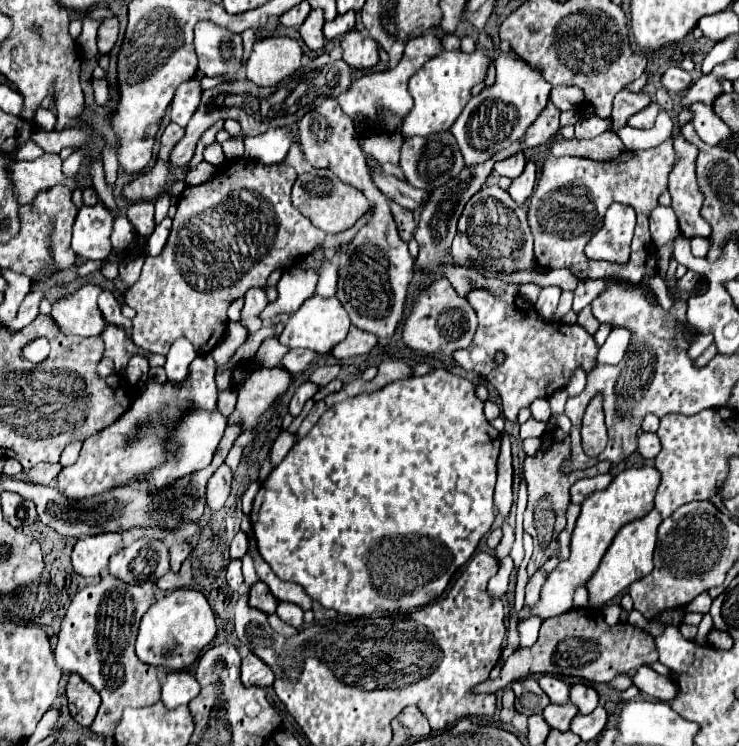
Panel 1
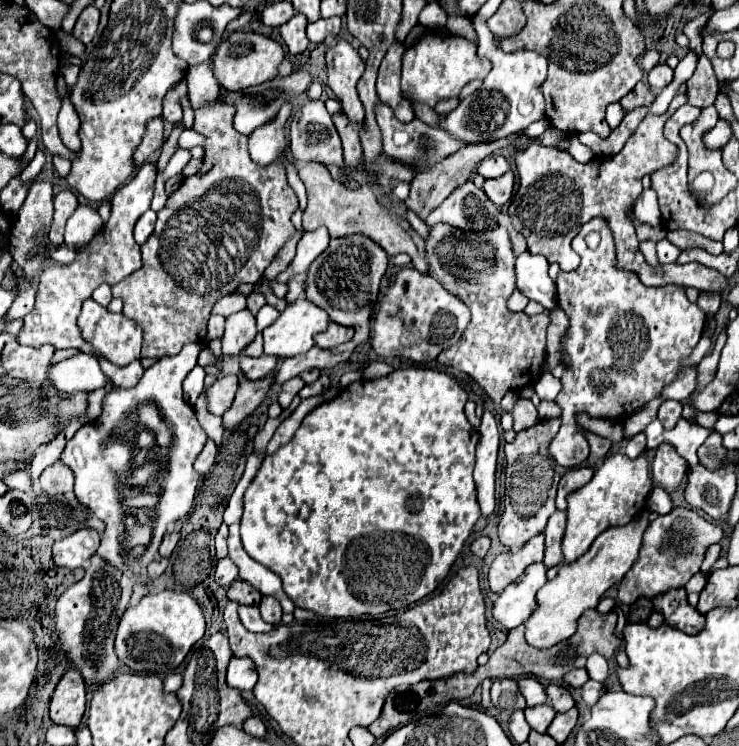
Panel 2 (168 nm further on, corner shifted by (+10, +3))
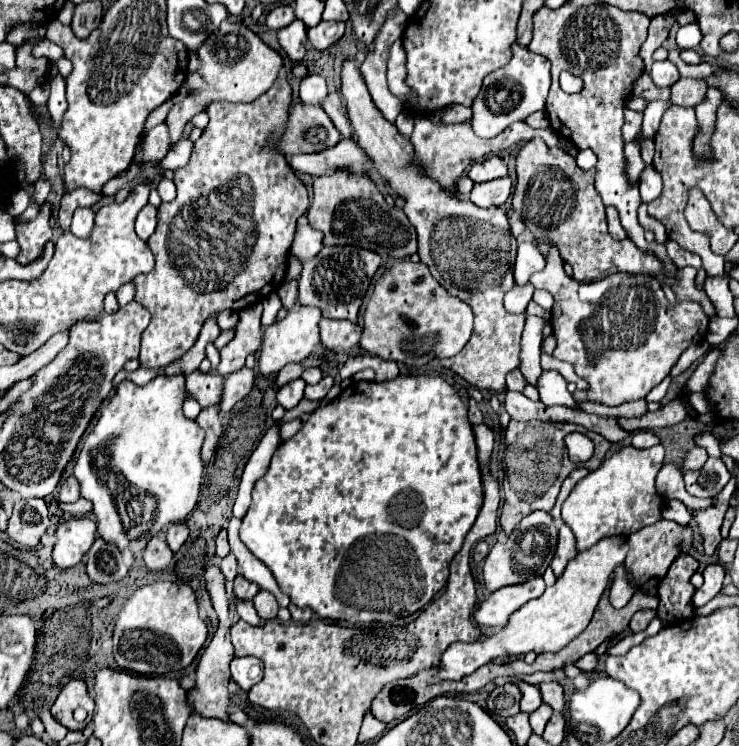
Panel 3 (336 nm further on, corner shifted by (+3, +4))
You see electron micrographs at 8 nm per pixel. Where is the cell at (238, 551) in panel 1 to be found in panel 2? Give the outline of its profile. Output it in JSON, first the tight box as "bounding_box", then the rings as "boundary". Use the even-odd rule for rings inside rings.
{"bounding_box":[215,523,227,559],"boundary":[[[223,523],[215,535],[215,555],[217,559],[227,557],[227,545],[225,545],[225,537],[227,537],[227,525]]]}

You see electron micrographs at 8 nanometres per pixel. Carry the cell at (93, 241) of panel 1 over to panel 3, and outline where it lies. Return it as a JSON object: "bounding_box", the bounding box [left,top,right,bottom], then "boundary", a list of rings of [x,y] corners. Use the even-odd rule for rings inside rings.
{"bounding_box":[72,208,94,238],"boundary":[[[80,208],[74,212],[72,218],[72,234],[78,238],[88,238],[94,230],[94,210],[92,208]]]}

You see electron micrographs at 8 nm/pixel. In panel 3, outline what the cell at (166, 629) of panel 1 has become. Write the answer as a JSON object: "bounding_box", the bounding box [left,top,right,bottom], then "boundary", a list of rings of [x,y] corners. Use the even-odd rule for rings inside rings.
{"bounding_box":[114,582,208,676],"boundary":[[[154,582],[138,588],[124,604],[114,626],[114,660],[120,668],[148,676],[184,670],[204,646],[208,626],[198,614],[194,590],[180,582]]]}

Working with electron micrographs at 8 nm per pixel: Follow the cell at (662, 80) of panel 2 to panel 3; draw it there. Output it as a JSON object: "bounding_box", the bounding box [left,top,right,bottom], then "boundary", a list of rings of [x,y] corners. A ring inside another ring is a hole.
{"bounding_box":[650,60,680,86],"boundary":[[[670,60],[654,62],[652,68],[650,68],[650,76],[652,76],[656,86],[672,86],[680,78],[678,68]]]}

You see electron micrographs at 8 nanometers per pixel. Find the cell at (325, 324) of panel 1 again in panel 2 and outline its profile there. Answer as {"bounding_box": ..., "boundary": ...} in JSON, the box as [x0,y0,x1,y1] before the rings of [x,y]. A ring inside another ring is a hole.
{"bounding_box":[261,297,329,359],"boundary":[[[299,297],[279,315],[275,323],[261,331],[265,355],[279,359],[295,357],[313,347],[313,335],[327,329],[329,317],[311,301]]]}

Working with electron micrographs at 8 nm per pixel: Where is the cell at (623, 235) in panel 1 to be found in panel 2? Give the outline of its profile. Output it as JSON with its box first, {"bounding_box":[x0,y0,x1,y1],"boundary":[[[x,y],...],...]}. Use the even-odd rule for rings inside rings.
{"bounding_box":[549,219,705,469],"boundary":[[[591,219],[589,223],[585,223],[581,231],[575,235],[571,246],[577,255],[581,255],[581,263],[575,271],[569,273],[559,271],[555,279],[557,305],[569,317],[569,329],[561,341],[561,355],[559,355],[559,363],[567,367],[561,377],[563,391],[555,399],[557,405],[561,407],[563,425],[557,437],[549,445],[549,453],[565,469],[573,469],[589,457],[589,445],[585,435],[581,433],[581,427],[575,421],[575,413],[587,411],[591,417],[601,417],[601,419],[625,419],[637,413],[651,399],[659,397],[661,389],[677,377],[677,373],[681,371],[679,361],[691,355],[693,347],[699,343],[705,323],[705,313],[701,313],[697,303],[691,303],[687,299],[683,287],[677,285],[647,287],[639,281],[635,273],[619,271],[615,267],[613,237],[603,219]],[[591,233],[599,235],[595,247],[589,245],[587,239]]]}

